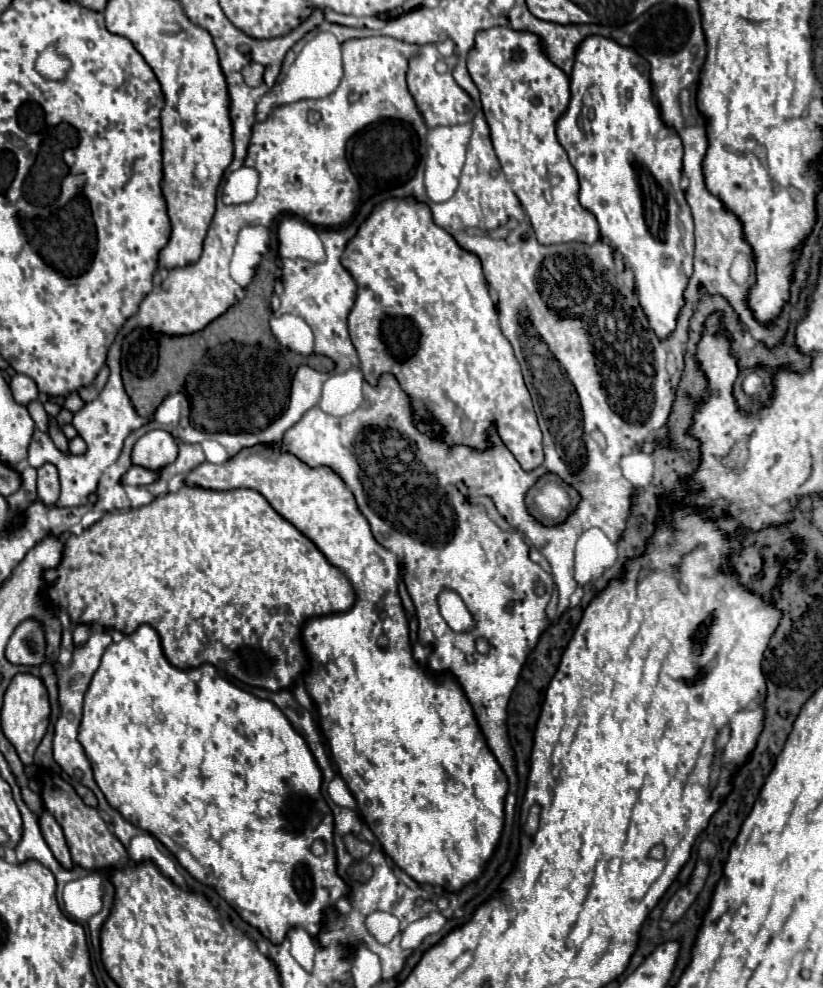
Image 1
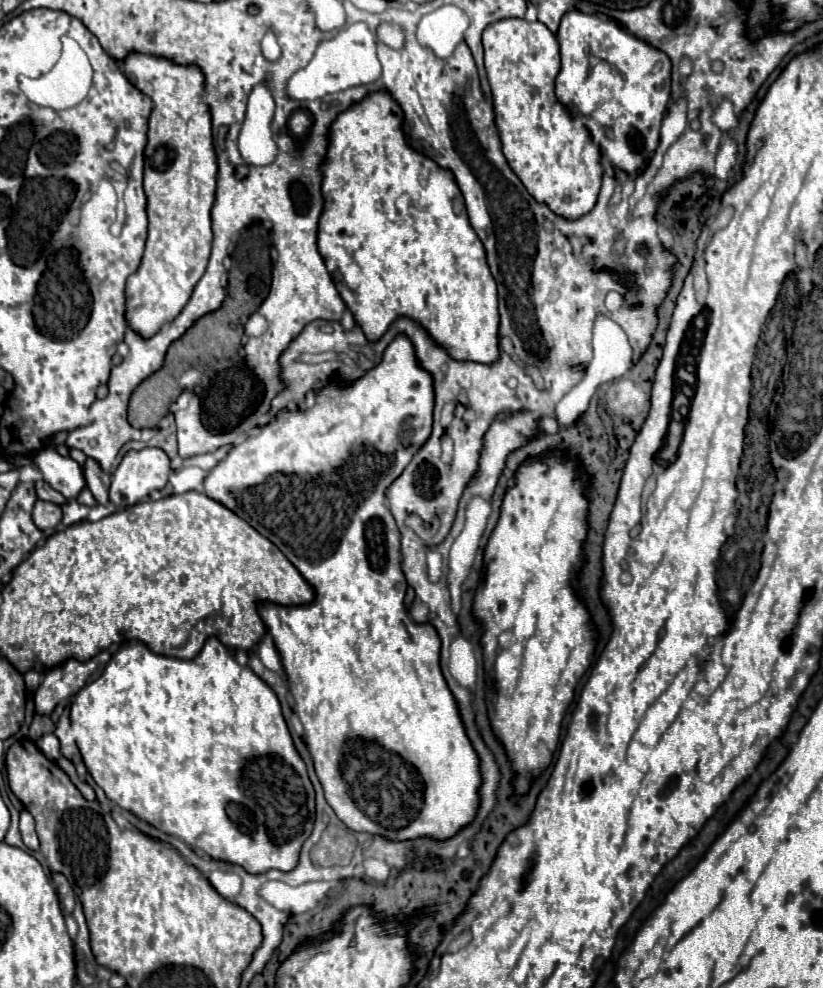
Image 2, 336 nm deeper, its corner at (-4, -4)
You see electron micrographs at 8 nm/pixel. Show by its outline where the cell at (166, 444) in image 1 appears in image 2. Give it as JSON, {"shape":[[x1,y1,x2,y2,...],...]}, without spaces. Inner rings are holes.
{"shape":[[162,448,130,450,112,474,110,502,116,506,132,506,148,498,152,490,162,490,170,472,170,458]]}

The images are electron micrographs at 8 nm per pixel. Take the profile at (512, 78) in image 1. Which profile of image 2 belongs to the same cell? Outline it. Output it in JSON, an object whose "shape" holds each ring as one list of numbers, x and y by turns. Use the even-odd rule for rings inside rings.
{"shape":[[506,18,484,30,482,44,496,128,510,168,528,194,560,218,578,220,586,216,598,202,602,164,584,124,574,122,554,96,554,80,560,70,556,36,542,22]]}

